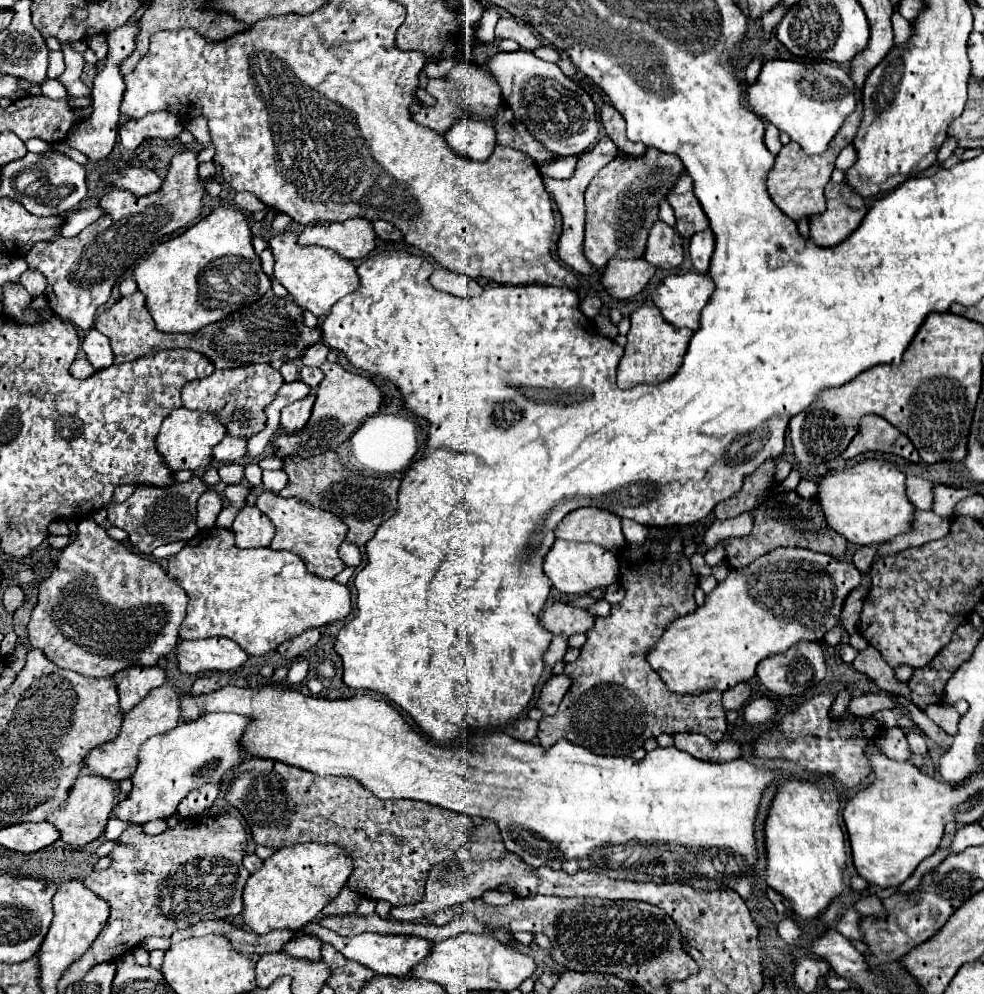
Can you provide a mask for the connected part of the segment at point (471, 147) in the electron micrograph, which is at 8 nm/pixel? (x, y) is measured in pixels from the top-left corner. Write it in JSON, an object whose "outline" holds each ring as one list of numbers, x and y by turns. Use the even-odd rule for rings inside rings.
{"outline":[[466,116,444,134,444,140,454,154,474,162,484,162,494,152,496,130,486,120]]}

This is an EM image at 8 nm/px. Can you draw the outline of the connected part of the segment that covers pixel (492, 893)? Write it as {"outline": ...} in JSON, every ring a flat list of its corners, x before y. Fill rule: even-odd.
{"outline":[[488,890,482,900,486,904,492,904,492,906,502,906,502,904,510,904,512,900,516,898,514,892,498,892,498,890]]}

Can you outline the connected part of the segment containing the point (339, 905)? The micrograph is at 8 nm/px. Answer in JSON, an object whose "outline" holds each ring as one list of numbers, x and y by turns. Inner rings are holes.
{"outline":[[348,886,342,888,342,892,330,902,326,904,326,908,322,910,324,916,344,916,344,914,354,914,358,904,360,904,362,896,354,890,350,890]]}

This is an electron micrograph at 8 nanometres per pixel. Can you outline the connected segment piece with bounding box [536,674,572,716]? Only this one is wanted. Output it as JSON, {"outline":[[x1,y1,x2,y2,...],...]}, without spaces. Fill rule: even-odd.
{"outline":[[560,674,560,676,552,676,540,690,540,698,536,702,536,708,542,710,544,716,554,716,556,710,558,710,558,704,560,700,564,698,564,694,568,692,570,688,570,680,568,676]]}

